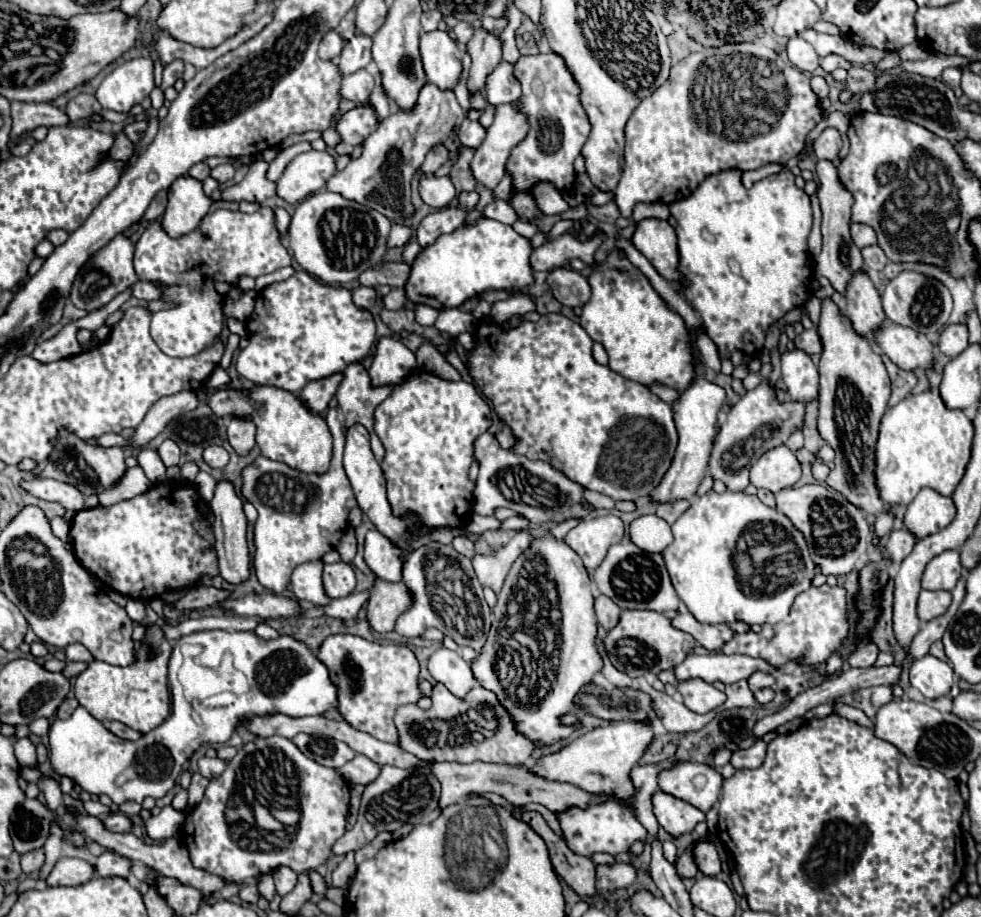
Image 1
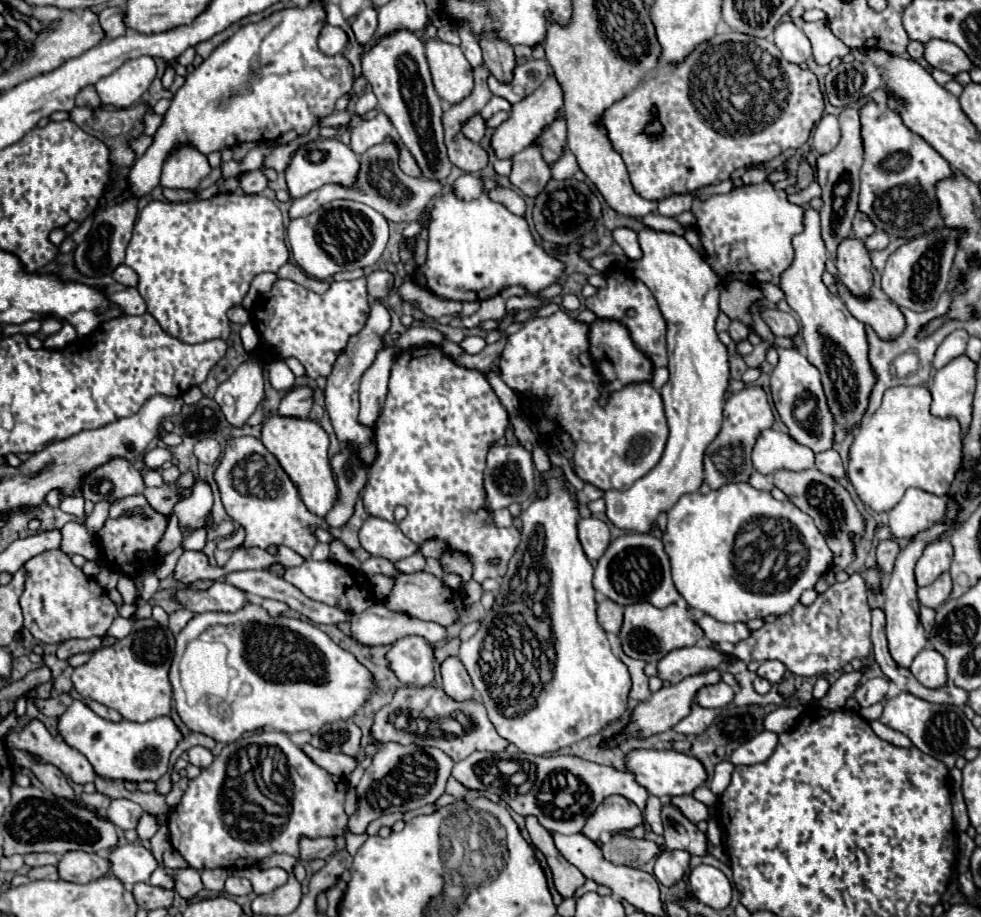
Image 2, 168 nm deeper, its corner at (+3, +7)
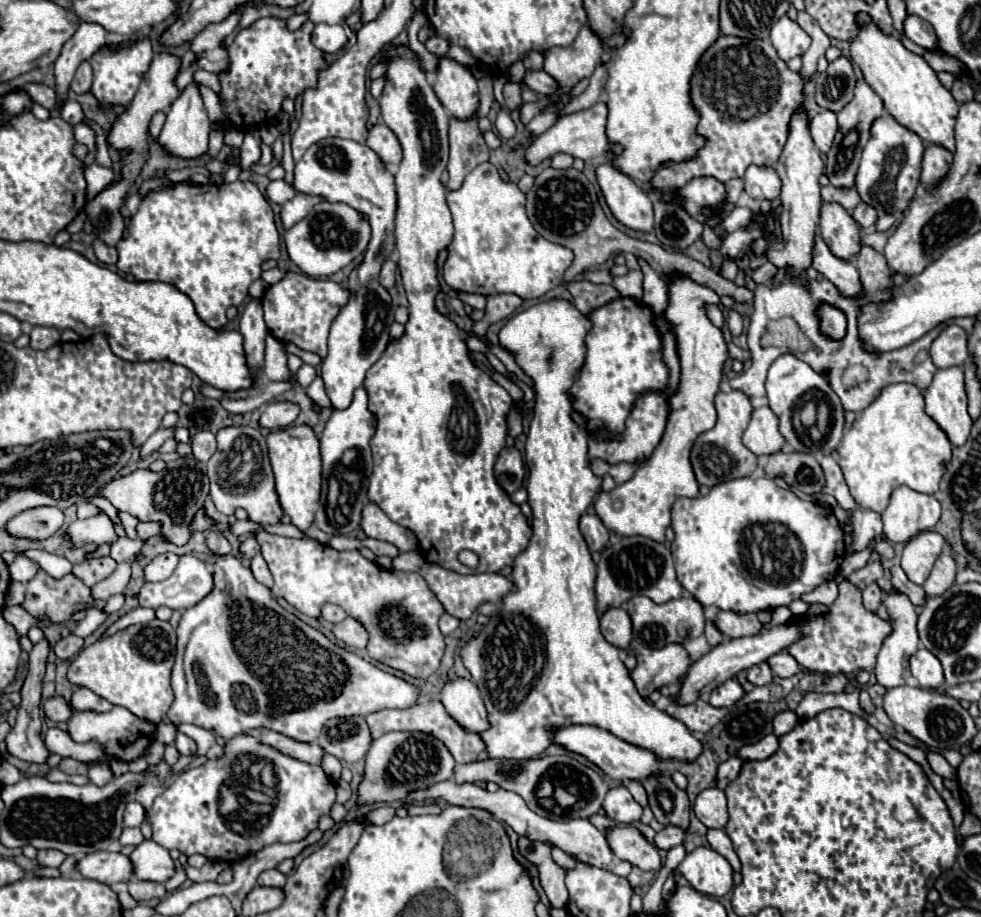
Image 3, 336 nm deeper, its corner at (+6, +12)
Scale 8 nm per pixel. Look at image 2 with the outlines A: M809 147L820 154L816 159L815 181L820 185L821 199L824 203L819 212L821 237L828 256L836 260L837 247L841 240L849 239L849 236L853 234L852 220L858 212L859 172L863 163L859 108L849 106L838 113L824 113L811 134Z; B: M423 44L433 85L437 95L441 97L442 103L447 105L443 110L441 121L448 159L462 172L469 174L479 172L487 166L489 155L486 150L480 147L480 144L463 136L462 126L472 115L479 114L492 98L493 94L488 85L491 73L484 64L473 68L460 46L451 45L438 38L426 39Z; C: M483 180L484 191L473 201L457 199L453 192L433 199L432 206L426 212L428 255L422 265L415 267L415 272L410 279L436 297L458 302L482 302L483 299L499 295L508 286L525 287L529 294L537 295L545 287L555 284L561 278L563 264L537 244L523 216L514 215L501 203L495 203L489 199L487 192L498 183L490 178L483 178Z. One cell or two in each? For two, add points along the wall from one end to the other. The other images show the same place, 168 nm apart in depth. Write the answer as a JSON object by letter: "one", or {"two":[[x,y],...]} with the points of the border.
{"A":{"two":[[836,113],[840,138],[834,148],[820,154]]},"B":{"two":[[473,68],[471,70],[473,86],[470,93],[461,101],[447,105]]},"C":"one"}

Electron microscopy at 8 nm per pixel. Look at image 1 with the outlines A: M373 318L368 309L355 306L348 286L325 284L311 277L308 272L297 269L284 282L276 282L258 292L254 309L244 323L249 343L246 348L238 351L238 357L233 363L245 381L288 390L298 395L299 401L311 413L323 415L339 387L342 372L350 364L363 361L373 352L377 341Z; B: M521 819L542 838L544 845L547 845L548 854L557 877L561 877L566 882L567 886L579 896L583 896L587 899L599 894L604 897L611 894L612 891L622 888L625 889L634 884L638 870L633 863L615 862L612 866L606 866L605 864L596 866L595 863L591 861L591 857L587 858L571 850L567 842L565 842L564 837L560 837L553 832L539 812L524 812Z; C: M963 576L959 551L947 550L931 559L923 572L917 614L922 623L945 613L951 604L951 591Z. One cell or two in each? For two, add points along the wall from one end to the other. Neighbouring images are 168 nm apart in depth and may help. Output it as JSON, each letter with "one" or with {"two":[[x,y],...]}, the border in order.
{"A":{"two":[[341,373],[334,373],[328,377],[309,381],[298,392],[298,395]]},"B":{"two":[[596,866],[595,889],[598,893]]},"C":{"two":[[922,589],[944,589],[950,593]]}}

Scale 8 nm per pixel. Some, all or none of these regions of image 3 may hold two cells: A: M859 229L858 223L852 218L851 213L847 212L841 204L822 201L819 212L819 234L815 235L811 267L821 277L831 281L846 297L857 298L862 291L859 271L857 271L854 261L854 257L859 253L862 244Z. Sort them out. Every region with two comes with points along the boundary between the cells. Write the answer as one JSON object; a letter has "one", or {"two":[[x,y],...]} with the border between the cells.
{"A":{"two":[[819,233],[826,245],[837,256],[853,259]]}}

